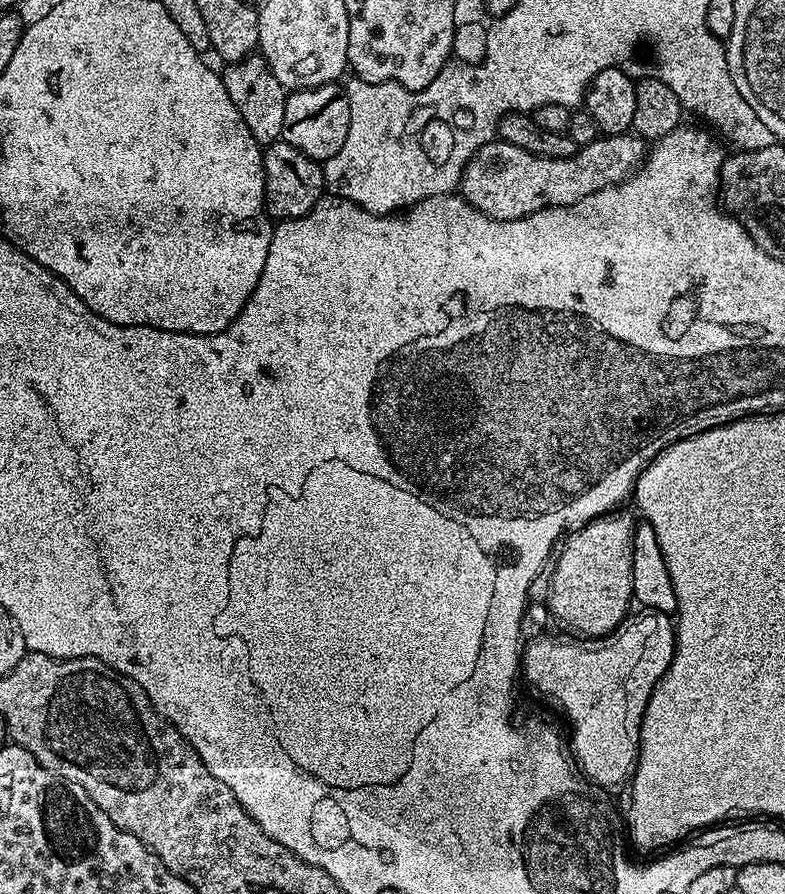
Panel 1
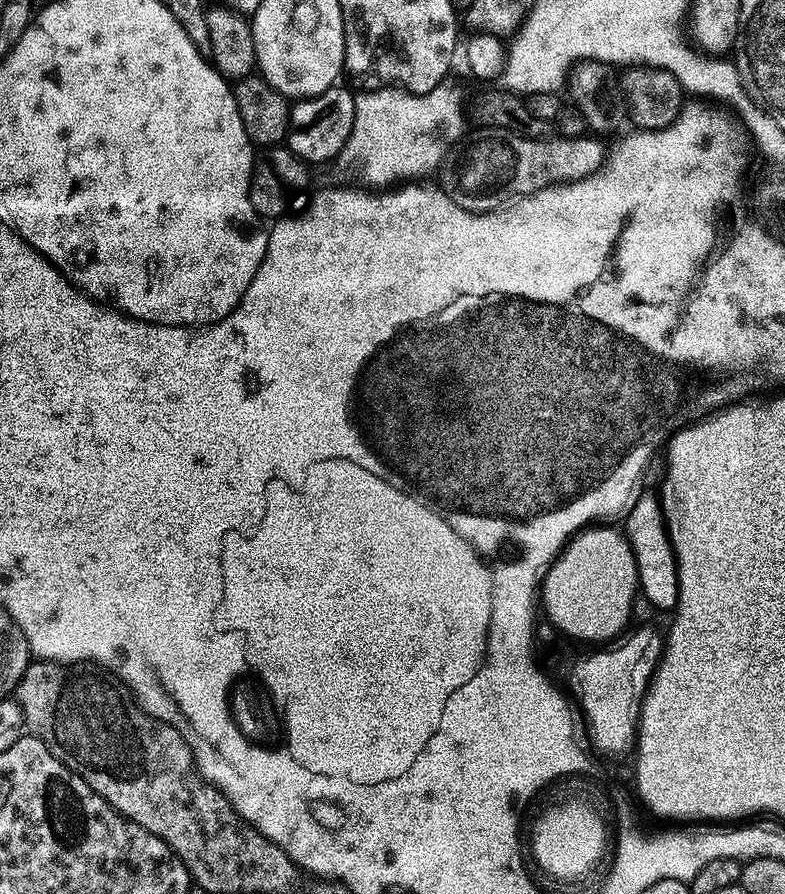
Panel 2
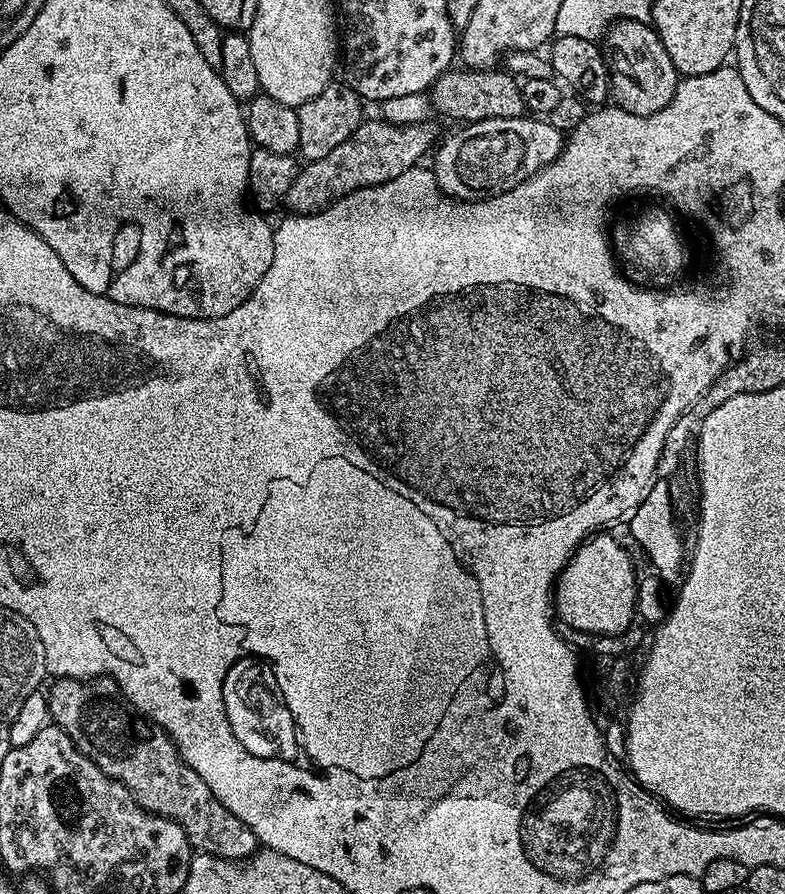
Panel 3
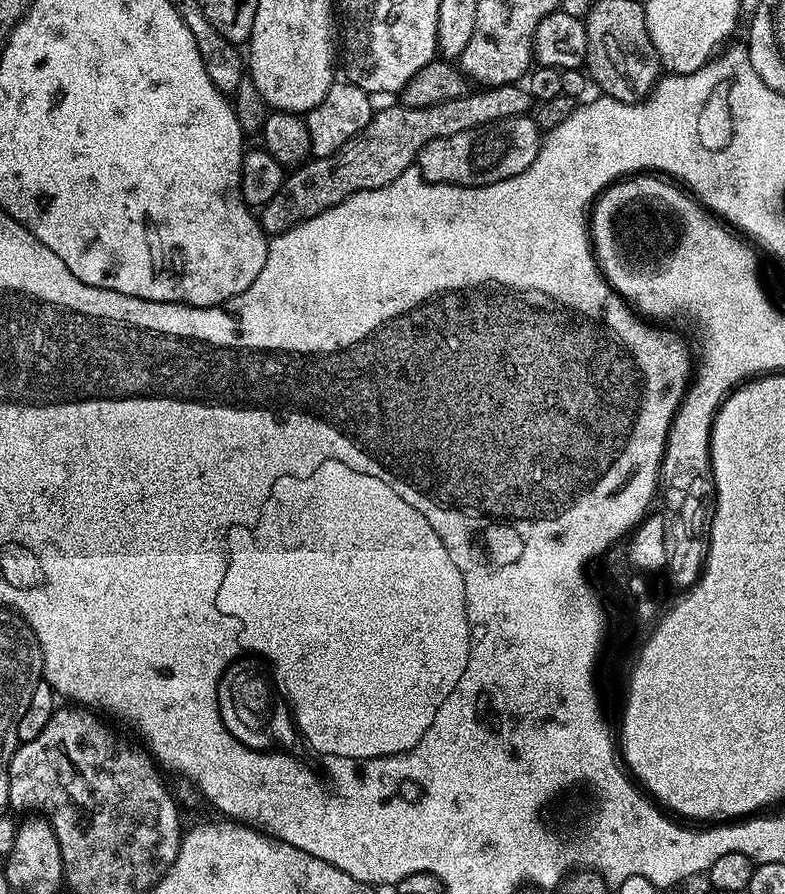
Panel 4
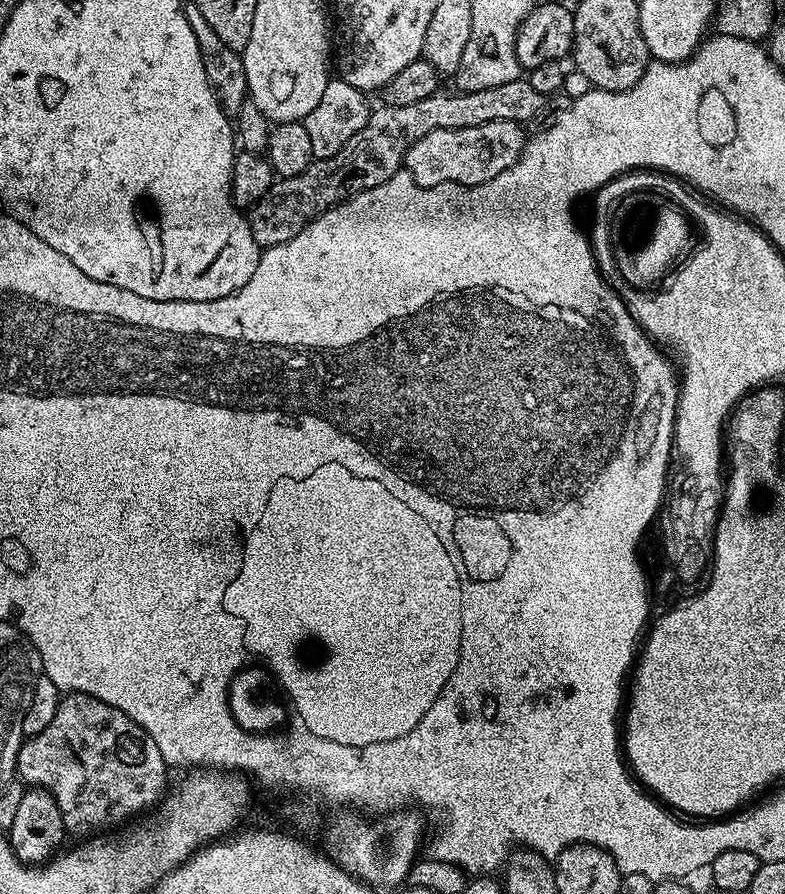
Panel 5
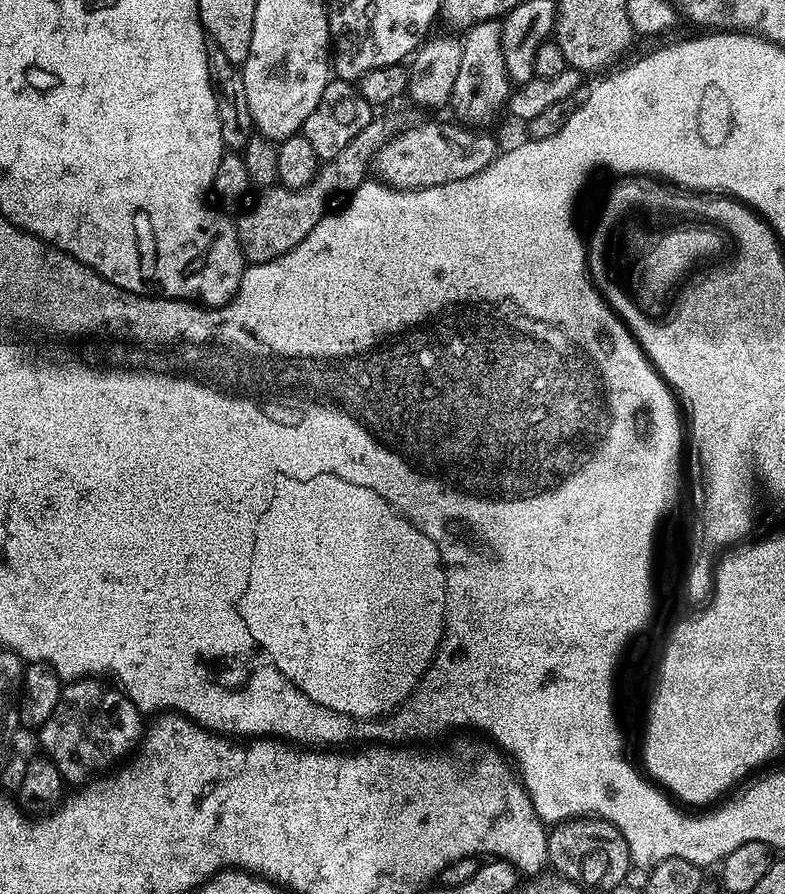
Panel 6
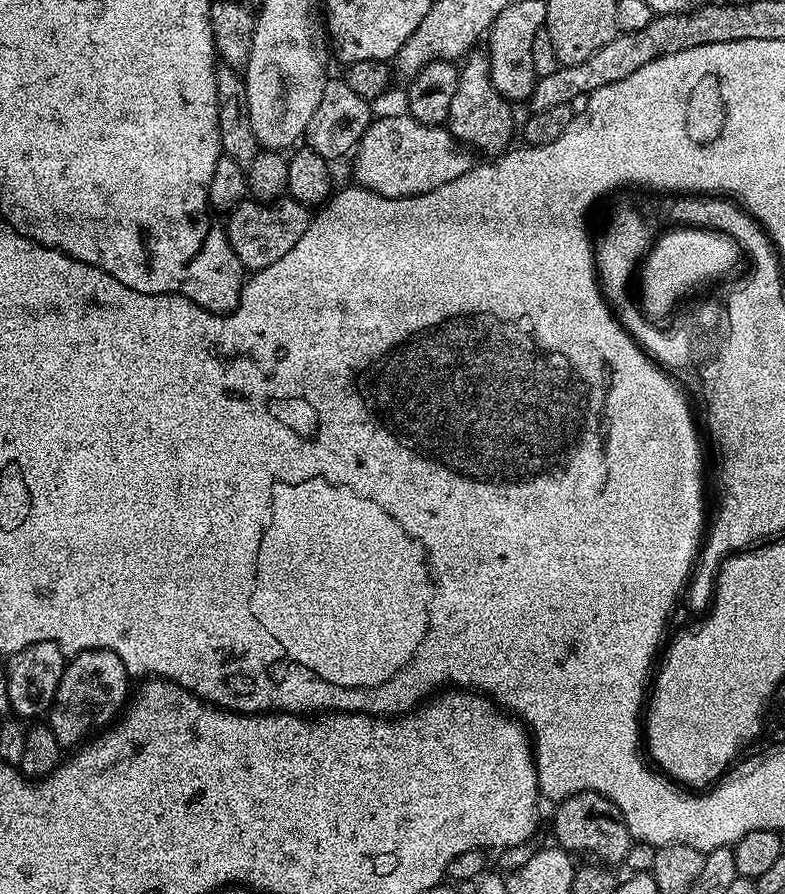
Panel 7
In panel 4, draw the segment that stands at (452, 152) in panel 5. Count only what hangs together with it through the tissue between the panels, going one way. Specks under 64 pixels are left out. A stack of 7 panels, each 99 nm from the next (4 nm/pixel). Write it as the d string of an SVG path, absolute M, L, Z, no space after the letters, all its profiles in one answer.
M525 114L495 120L474 130L462 130L462 134L450 134L450 138L432 140L422 146L418 167L429 184L461 184L467 188L498 184L514 178L514 174L522 174L534 162L541 143L540 125Z

